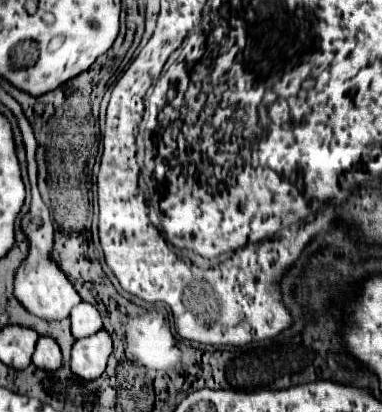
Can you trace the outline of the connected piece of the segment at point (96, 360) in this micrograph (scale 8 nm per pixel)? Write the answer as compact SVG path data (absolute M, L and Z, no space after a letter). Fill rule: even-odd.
M102 329L90 337L74 341L70 369L80 381L86 383L94 381L104 373L110 353L112 353L112 339Z

